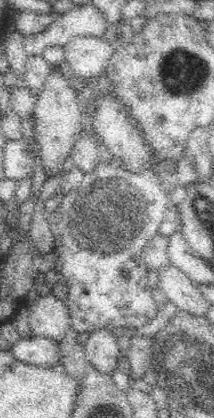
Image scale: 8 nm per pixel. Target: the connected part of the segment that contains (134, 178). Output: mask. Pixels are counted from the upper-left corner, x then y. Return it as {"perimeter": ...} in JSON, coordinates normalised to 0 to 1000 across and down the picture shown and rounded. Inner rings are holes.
{"perimeter":[[[528,378],[397,416],[379,443],[294,469],[257,505],[220,514],[257,581],[262,629],[313,701],[290,720],[327,749],[327,787],[364,799],[509,787],[612,804],[734,751],[748,727],[724,720],[710,689],[682,679],[692,648],[659,615],[668,593],[734,562],[790,481],[757,455],[752,416],[757,404],[729,385],[706,409],[612,416]]]}

